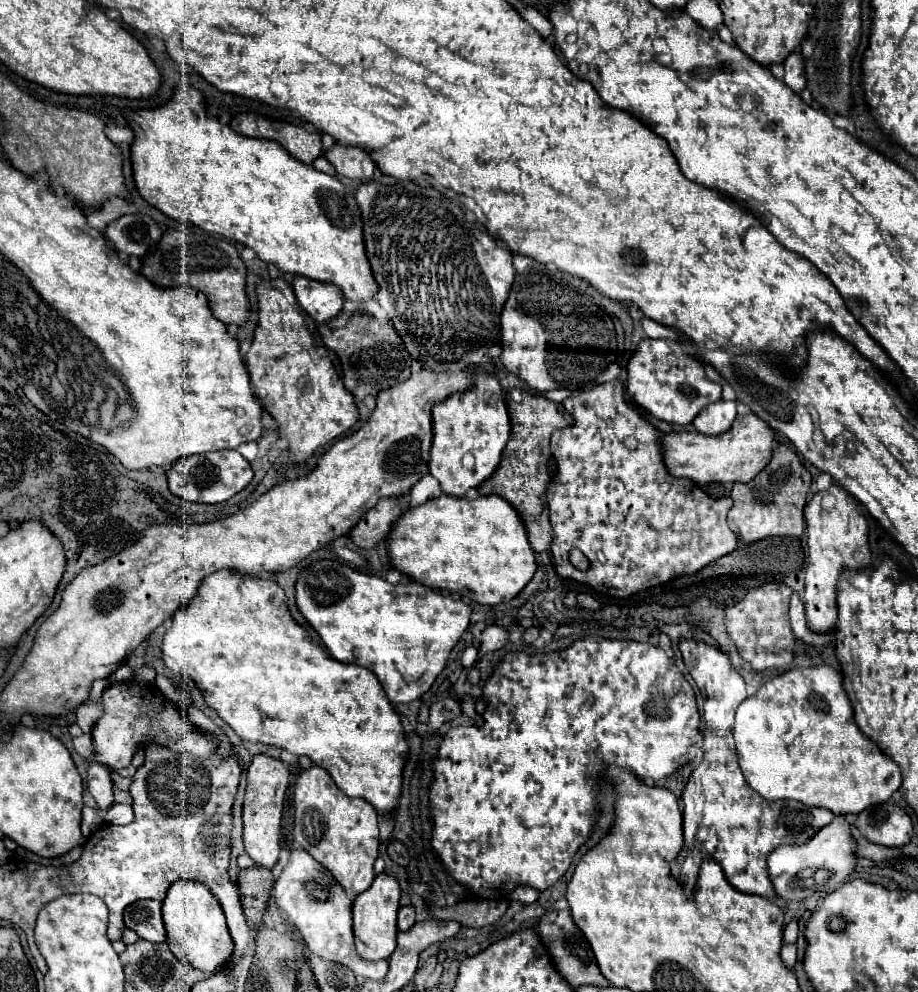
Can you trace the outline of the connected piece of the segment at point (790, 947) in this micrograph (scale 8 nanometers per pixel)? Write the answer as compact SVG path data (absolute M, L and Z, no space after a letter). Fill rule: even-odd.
M785 943L781 949L781 957L787 967L793 967L795 959L797 959L797 943Z

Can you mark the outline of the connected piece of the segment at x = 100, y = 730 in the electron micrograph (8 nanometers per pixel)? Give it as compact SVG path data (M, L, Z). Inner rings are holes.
M125 681L109 685L101 695L103 715L93 725L91 737L95 747L95 761L117 771L131 763L135 751L149 743L159 743L179 753L189 753L201 759L207 759L215 753L215 743L201 733L201 729L189 719L187 711L179 711L177 705L161 697L161 691L155 683Z

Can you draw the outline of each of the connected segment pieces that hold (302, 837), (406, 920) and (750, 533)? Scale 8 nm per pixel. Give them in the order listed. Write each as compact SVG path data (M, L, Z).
M323 767L305 769L293 789L295 801L295 841L311 853L351 895L357 897L369 889L375 879L373 863L379 855L379 821L377 811L365 799L345 797Z
M411 905L409 907L401 907L399 909L399 929L407 931L413 925L415 925L415 909Z
M777 445L767 469L749 483L735 483L731 497L733 509L729 523L735 525L741 543L753 543L765 537L801 537L805 531L803 507L811 489L811 473L789 445Z

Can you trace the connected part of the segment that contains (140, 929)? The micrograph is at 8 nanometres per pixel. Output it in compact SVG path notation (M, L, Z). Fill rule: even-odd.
M141 899L125 909L125 925L133 929L141 939L151 943L163 943L167 939L161 919L161 901Z

